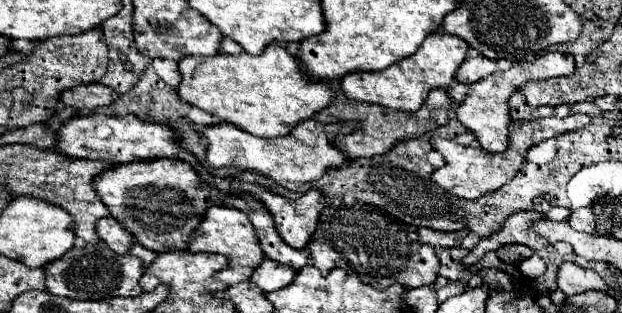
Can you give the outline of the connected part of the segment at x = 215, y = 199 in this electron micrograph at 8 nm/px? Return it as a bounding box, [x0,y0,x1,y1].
[92,158,308,270]

